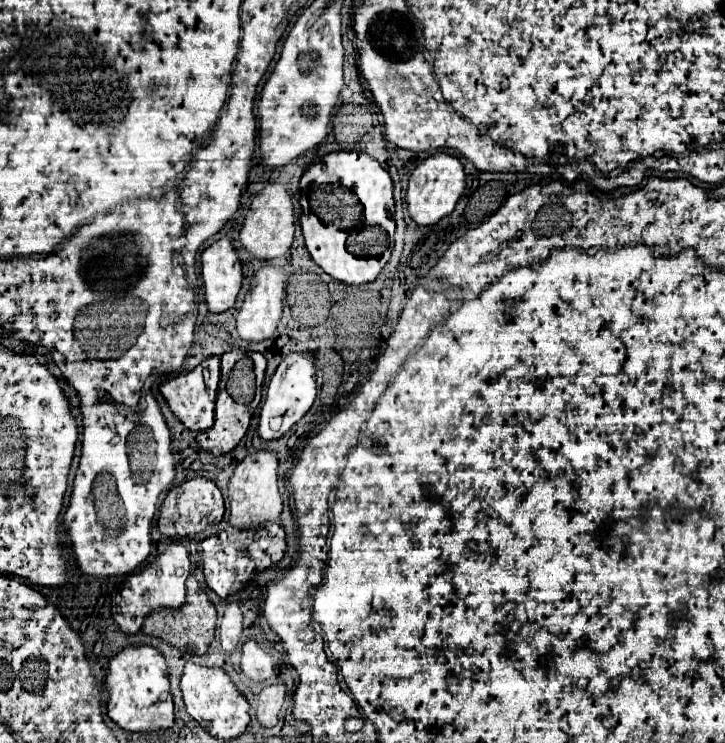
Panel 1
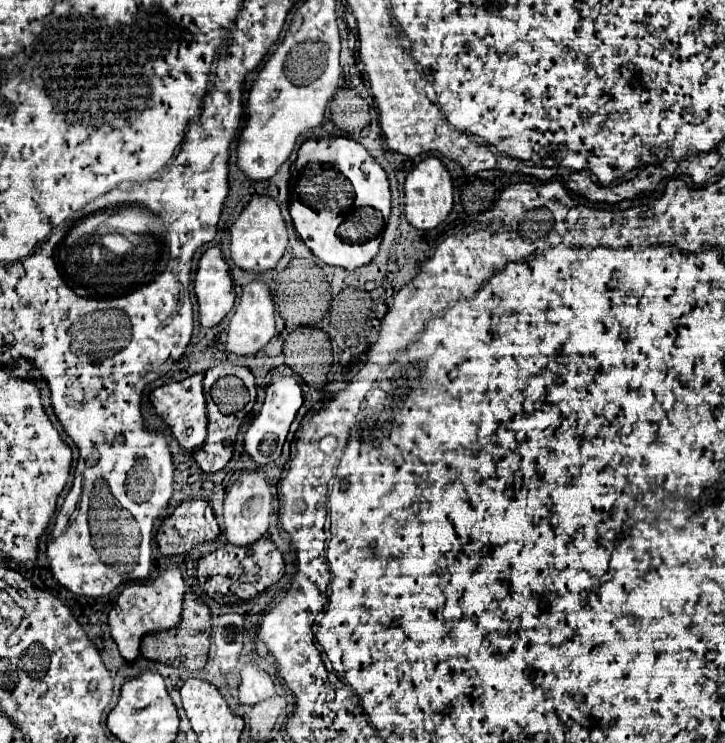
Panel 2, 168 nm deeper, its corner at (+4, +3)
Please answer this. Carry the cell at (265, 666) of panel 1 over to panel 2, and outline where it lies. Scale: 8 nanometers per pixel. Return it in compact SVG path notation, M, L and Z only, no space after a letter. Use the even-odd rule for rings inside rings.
M247 663L241 669L241 685L239 685L239 703L245 707L253 707L275 695L275 685L271 677L261 671L257 665Z

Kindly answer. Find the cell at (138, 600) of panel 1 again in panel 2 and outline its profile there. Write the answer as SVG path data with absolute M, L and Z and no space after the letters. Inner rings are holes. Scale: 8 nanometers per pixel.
M169 565L169 569L153 583L129 583L121 591L117 603L109 611L111 637L119 647L119 653L127 663L133 663L139 657L141 639L149 633L161 633L179 625L181 601L185 595L185 581L181 577L179 565Z

